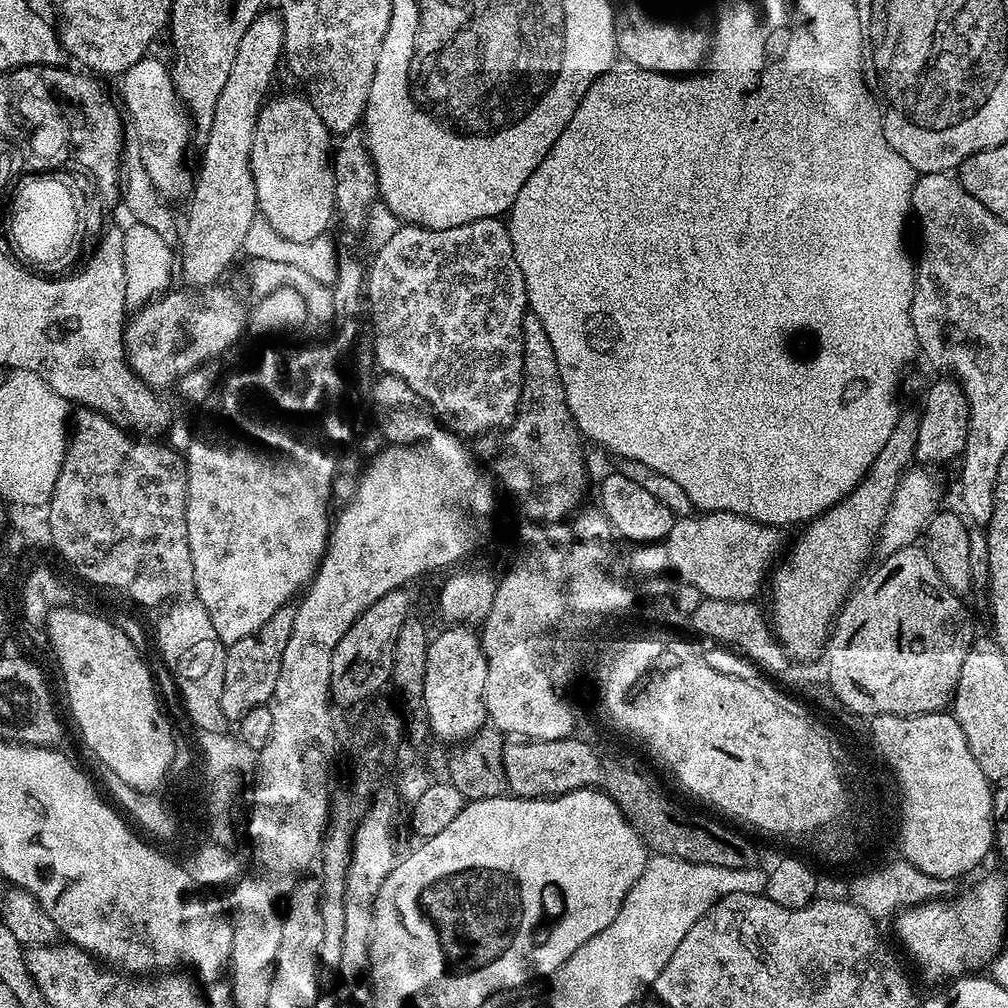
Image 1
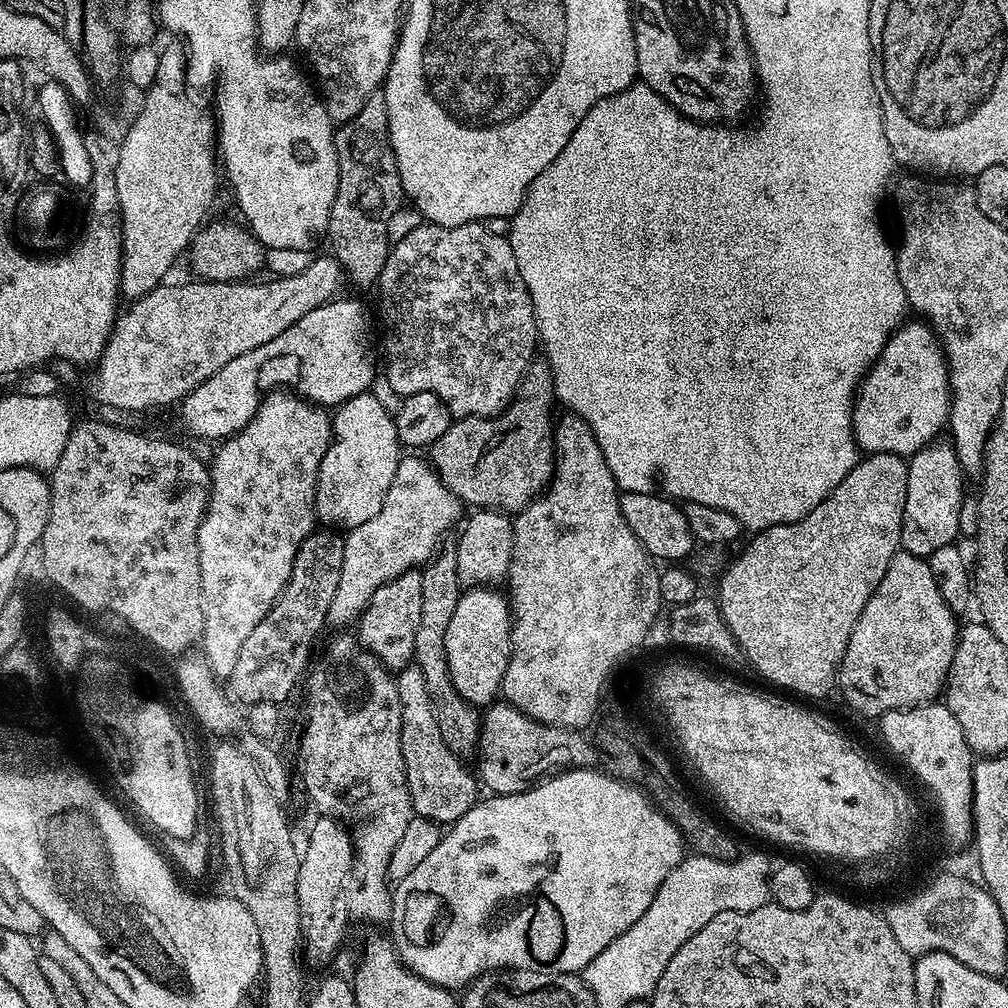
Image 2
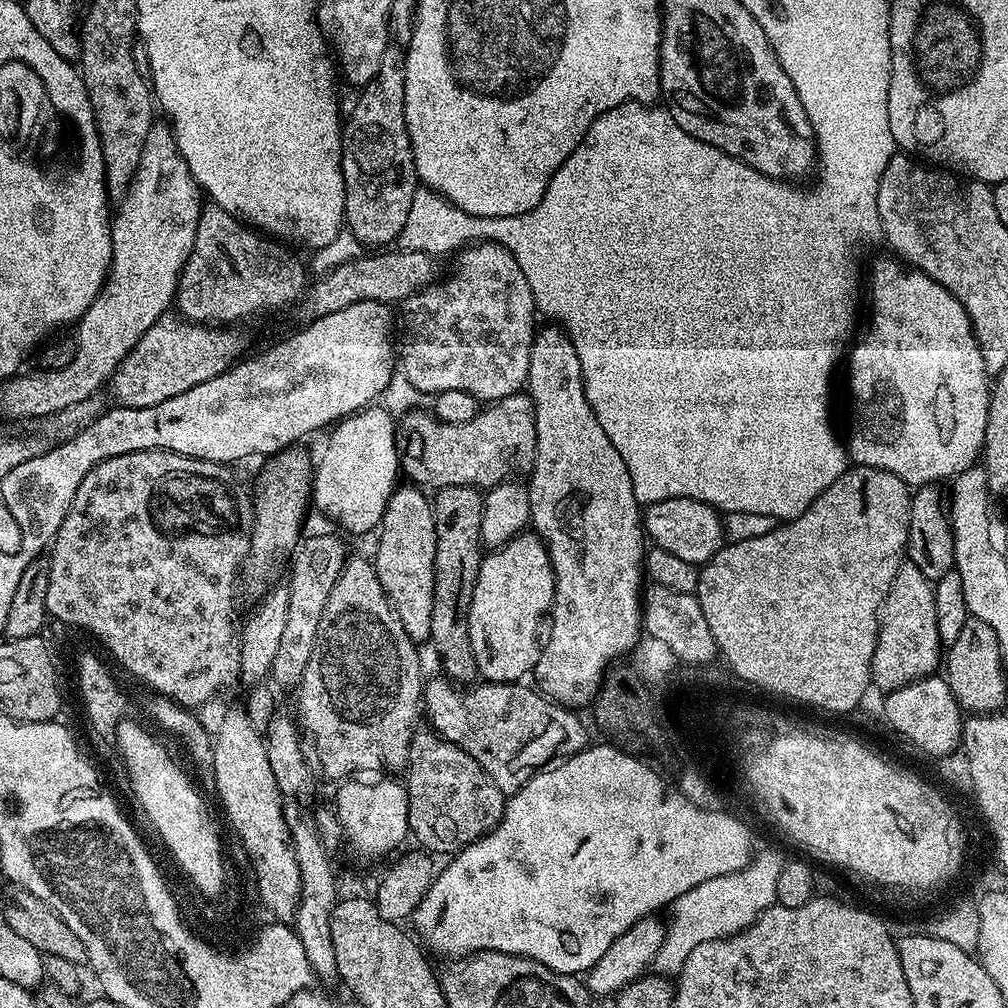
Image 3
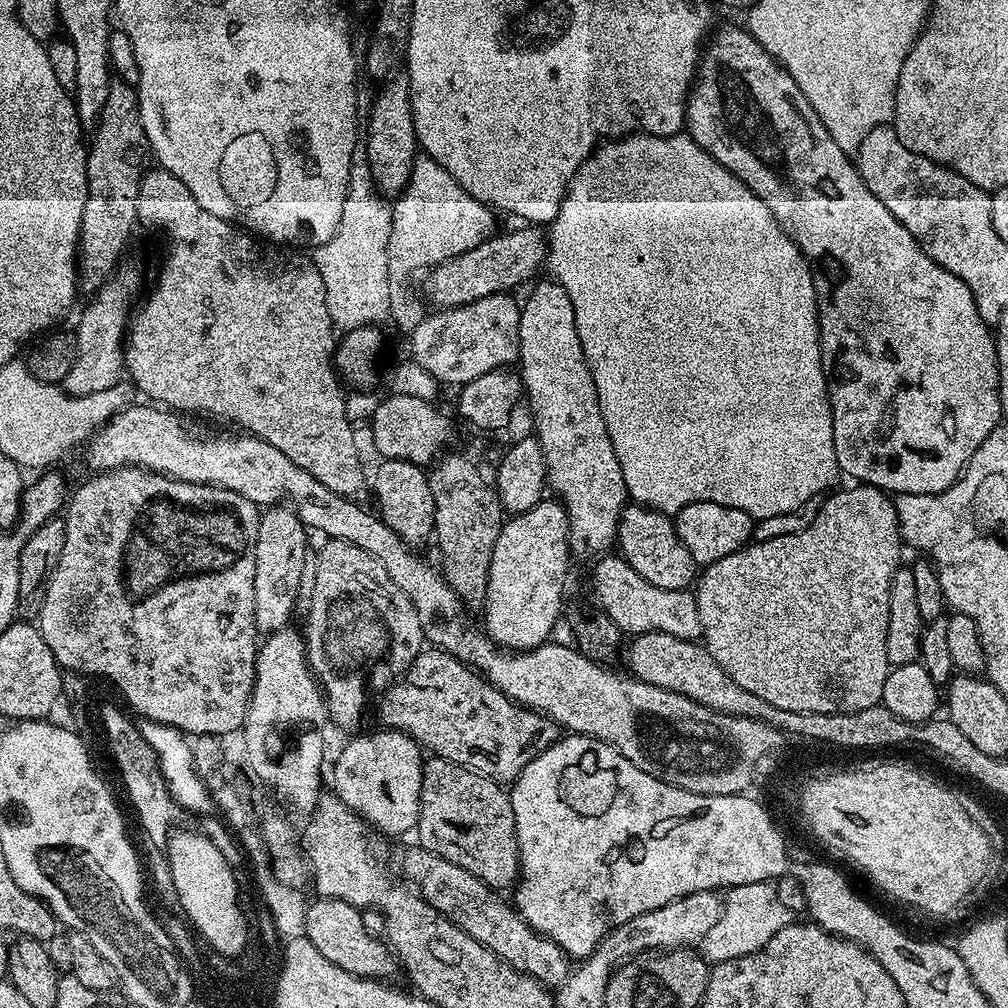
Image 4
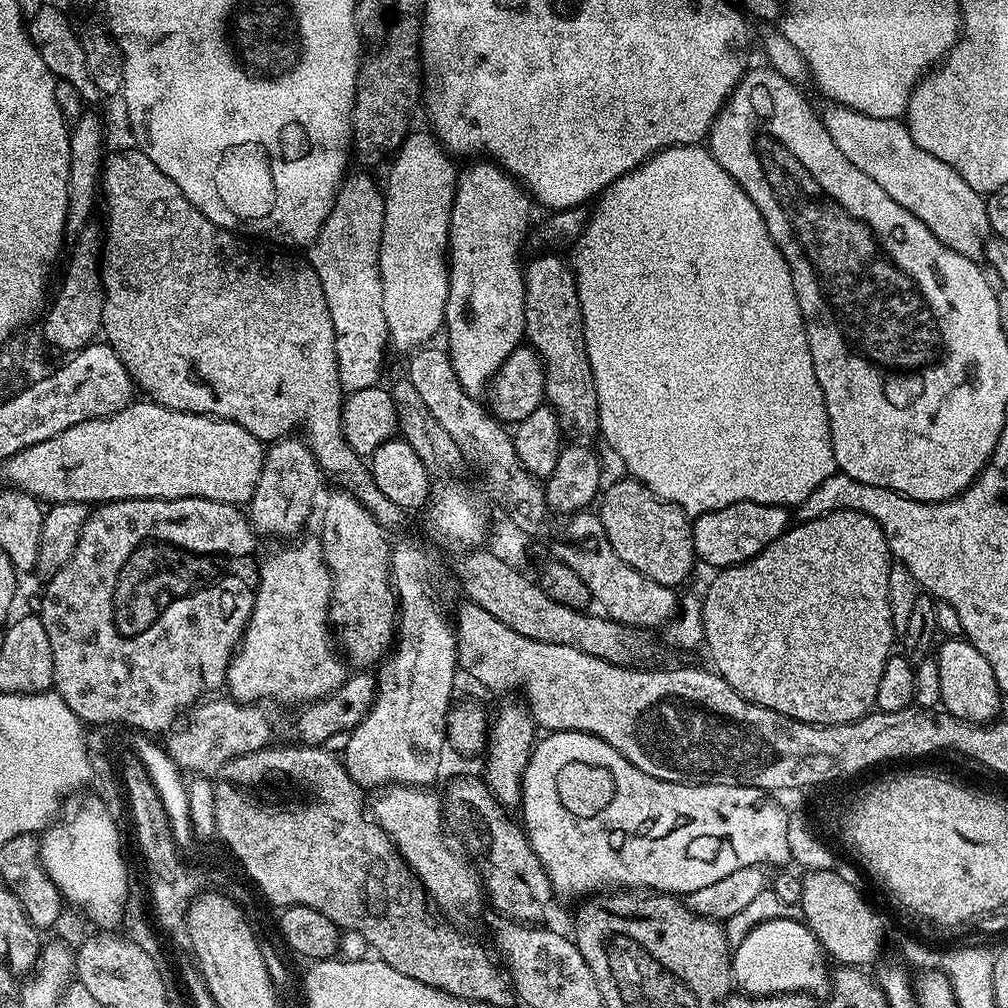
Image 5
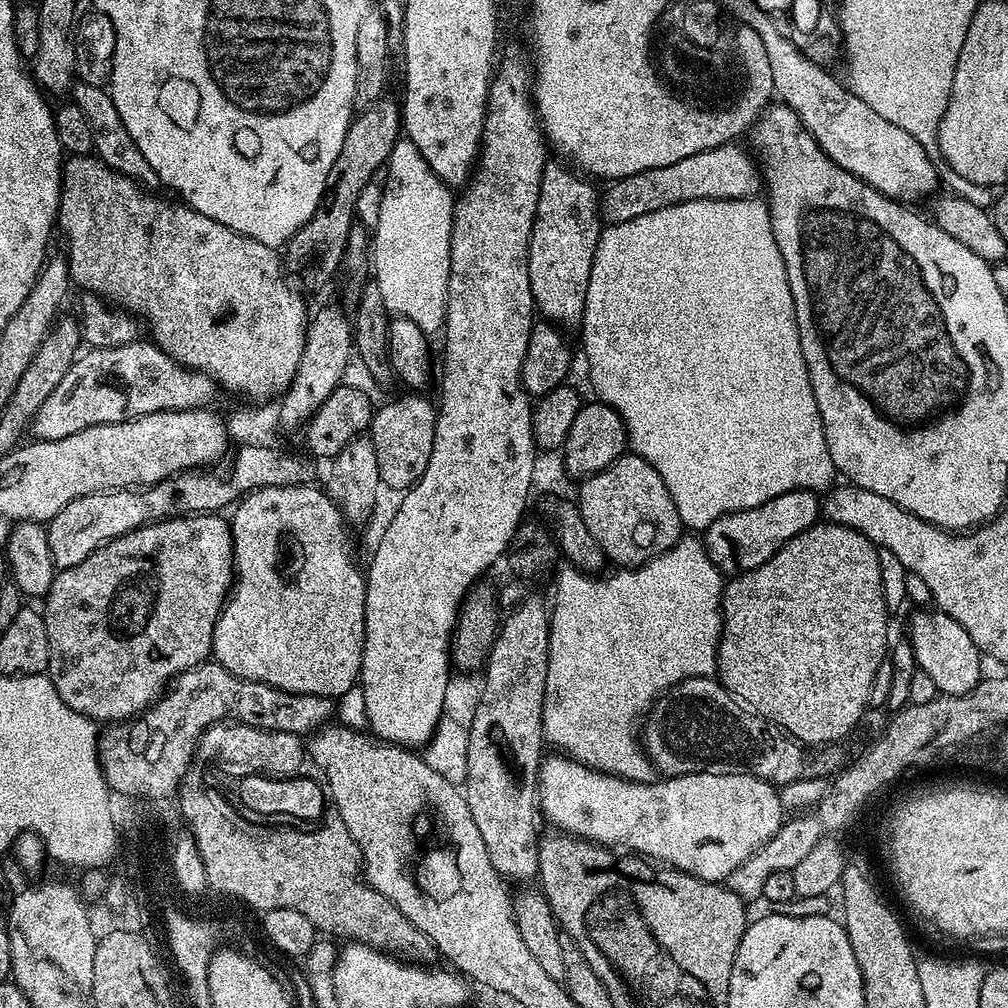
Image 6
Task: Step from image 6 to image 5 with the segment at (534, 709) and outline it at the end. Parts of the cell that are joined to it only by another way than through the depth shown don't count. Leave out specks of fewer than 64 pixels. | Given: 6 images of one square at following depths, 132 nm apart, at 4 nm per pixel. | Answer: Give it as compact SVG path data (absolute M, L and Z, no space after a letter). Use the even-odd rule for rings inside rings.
M523 703L504 704L497 710L496 716L494 712L491 717L486 745L488 761L484 764L482 779L505 810L512 810L520 804L520 795L524 793L524 771L537 739L538 725Z

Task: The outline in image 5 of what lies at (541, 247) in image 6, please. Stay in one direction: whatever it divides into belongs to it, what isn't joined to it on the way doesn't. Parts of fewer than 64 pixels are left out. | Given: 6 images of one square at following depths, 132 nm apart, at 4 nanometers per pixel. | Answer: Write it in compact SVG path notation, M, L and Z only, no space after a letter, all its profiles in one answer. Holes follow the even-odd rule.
M544 254L527 261L524 274L524 335L527 343L544 361L544 398L554 410L565 433L577 432L577 437L596 436L600 430L598 390L586 354L584 315L576 289L576 274L569 261L560 254Z

